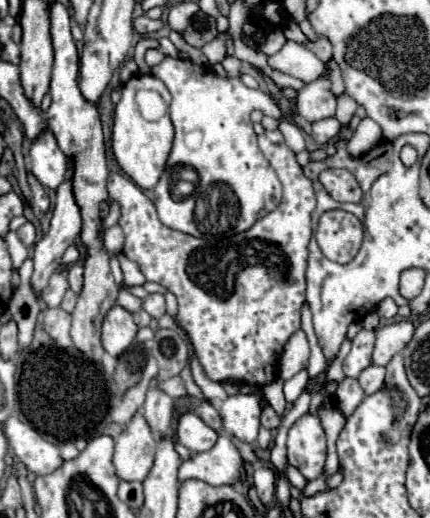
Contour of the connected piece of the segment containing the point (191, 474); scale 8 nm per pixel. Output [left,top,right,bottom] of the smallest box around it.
[177,434,243,486]

